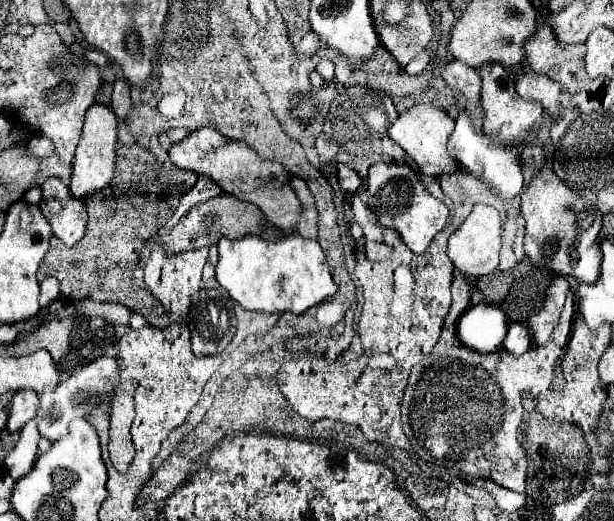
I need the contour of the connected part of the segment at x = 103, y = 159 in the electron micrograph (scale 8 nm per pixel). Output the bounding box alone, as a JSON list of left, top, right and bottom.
[70,104,116,200]

